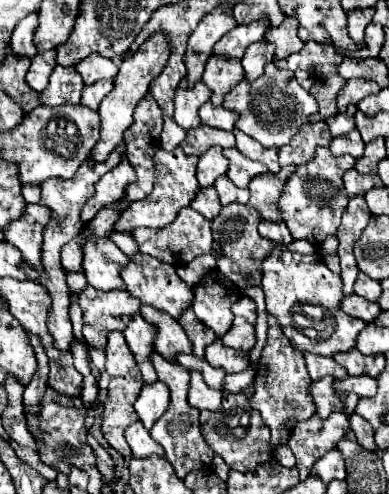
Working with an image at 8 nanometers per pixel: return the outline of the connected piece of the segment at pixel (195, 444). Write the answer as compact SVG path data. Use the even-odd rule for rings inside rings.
M158 352L152 354L152 364L156 368L158 380L162 380L170 388L170 406L168 406L168 412L164 412L164 416L160 416L160 420L156 420L156 424L150 430L150 436L164 448L164 456L174 466L176 476L184 478L192 470L208 468L212 464L214 452L208 448L208 444L204 442L204 438L200 434L198 410L192 408L188 404L188 398L186 398L188 396L190 372L186 368L182 368L180 364L172 364L172 362L164 360Z

